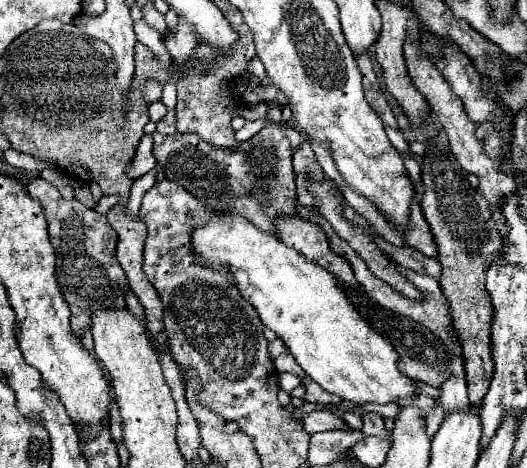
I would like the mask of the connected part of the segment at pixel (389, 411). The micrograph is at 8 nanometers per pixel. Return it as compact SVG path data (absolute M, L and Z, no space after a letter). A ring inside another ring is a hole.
M367 403L367 405L365 405L365 411L373 411L373 413L381 415L381 417L391 417L391 419L395 419L397 413L399 413L399 405L395 405L395 403L387 403L387 405Z

